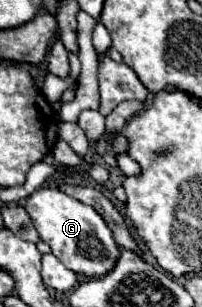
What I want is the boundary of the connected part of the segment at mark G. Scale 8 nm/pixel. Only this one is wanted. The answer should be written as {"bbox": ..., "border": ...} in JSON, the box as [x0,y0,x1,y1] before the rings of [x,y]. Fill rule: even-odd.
{"bbox":[26,189,118,277],"border":[[[38,189],[30,195],[26,211],[40,239],[52,249],[52,255],[56,255],[70,271],[86,277],[102,277],[114,267],[114,261],[118,259],[116,241],[104,219],[92,207],[68,197],[58,189]]]}

